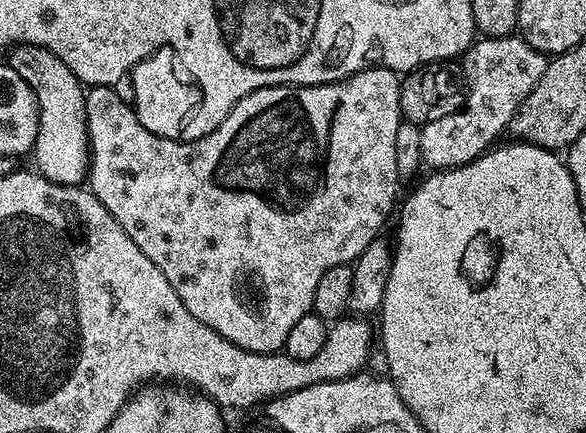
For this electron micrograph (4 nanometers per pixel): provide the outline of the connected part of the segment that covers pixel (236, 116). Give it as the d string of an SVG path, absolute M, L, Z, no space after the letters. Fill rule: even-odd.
M368 66L352 76L345 77L332 84L309 84L306 86L284 86L282 88L262 88L250 92L209 134L200 140L171 139L150 133L138 121L138 114L128 101L123 101L111 86L91 86L85 92L85 118L87 119L87 142L89 145L89 187L91 193L117 218L121 230L141 246L145 258L151 259L169 278L169 286L177 290L177 298L197 318L197 322L205 322L221 338L233 342L250 352L280 351L289 338L289 330L295 323L313 309L313 294L317 294L317 282L325 275L325 270L333 270L333 266L351 264L375 237L383 232L383 223L392 219L397 206L399 192L399 85L400 73L391 68Z

